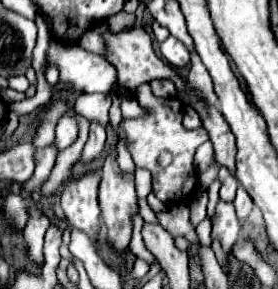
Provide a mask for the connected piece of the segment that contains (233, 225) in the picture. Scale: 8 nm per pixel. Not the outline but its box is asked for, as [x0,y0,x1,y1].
[211,201,239,253]

